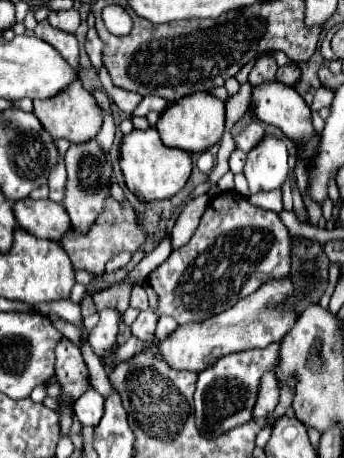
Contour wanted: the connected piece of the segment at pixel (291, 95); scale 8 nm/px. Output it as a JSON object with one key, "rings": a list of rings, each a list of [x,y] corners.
{"rings":[[[269,81],[269,83],[265,83],[265,85],[255,85],[253,91],[251,91],[251,111],[253,111],[255,119],[279,127],[279,129],[285,133],[285,137],[293,139],[295,143],[305,141],[305,151],[303,151],[303,155],[305,155],[307,161],[315,155],[319,137],[313,133],[311,109],[307,107],[307,103],[301,99],[301,95],[299,95],[293,87],[289,87],[289,85],[281,83],[281,81]]]}

